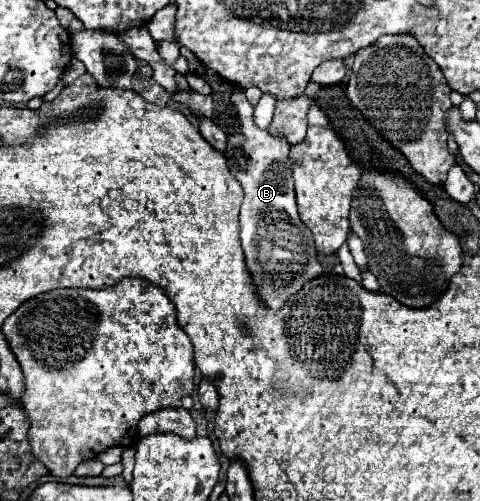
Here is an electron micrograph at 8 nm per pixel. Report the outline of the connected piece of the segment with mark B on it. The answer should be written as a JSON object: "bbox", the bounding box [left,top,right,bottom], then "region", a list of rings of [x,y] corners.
{"bbox":[224,89,326,309],"region":[[[234,89],[231,101],[242,123],[240,131],[228,137],[224,157],[228,159],[230,173],[240,181],[244,189],[244,201],[240,209],[244,259],[248,273],[252,273],[256,293],[260,293],[264,305],[270,305],[270,309],[282,309],[288,297],[296,295],[302,285],[312,281],[312,277],[324,275],[326,269],[316,257],[312,231],[298,217],[292,169],[288,159],[288,141],[274,137],[266,129],[258,129],[254,125],[254,107],[248,103],[242,89]]]}

